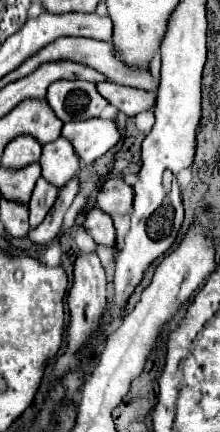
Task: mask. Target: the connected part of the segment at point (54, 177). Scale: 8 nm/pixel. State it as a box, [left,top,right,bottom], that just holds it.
[40,137,80,189]

